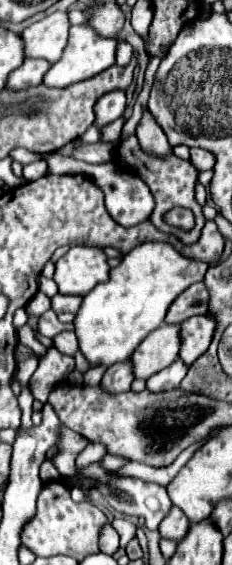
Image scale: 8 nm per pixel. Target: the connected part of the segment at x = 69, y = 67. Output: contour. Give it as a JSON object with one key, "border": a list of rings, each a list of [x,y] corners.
{"border":[[[70,26],[70,38],[68,38],[66,50],[64,50],[62,58],[52,64],[52,68],[48,70],[42,84],[50,86],[50,88],[66,88],[78,80],[92,78],[92,76],[100,74],[102,70],[106,70],[108,66],[114,64],[114,54],[116,54],[116,40],[100,38],[88,26]]]}

